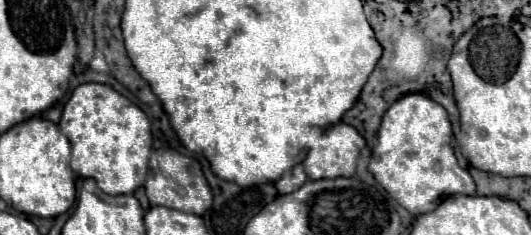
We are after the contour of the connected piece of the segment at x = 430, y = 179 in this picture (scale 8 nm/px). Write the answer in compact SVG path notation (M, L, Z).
M406 94L383 115L378 144L372 150L368 170L376 182L408 212L432 212L442 198L476 192L472 176L458 166L452 147L452 126L446 110L424 94Z

